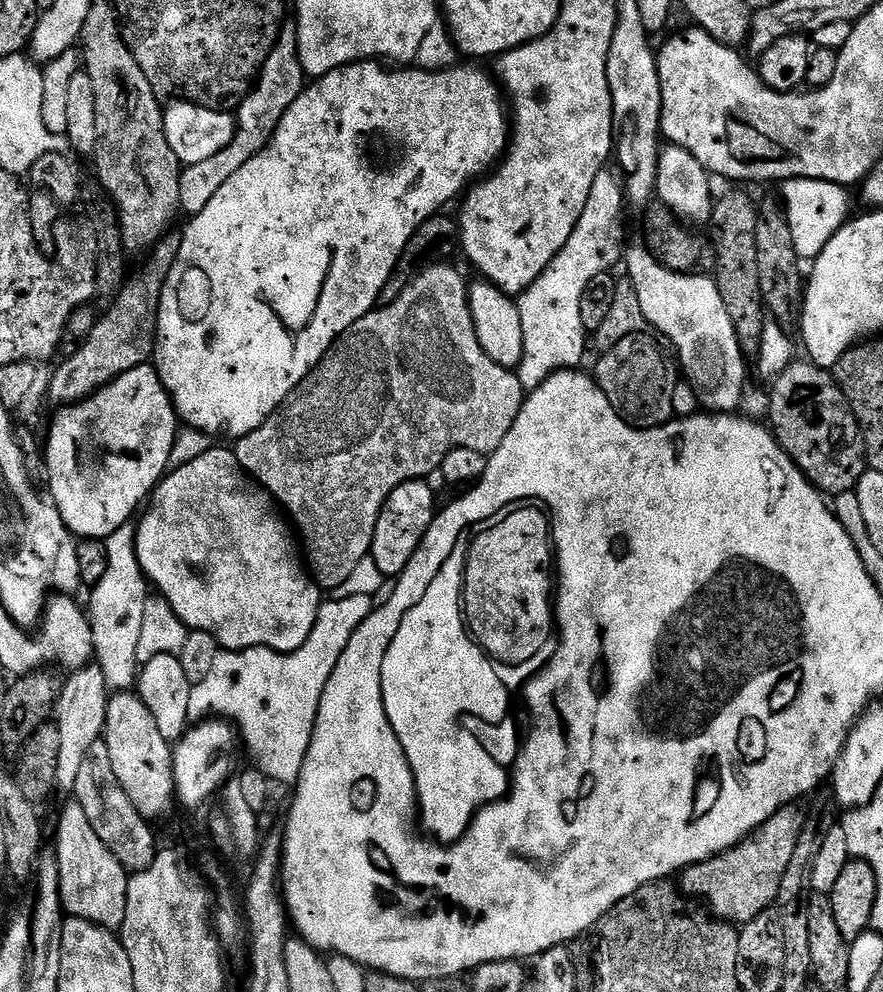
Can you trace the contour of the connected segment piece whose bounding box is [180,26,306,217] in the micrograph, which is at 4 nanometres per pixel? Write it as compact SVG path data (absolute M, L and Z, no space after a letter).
M288 26L280 33L276 44L272 47L272 53L266 58L260 75L256 77L251 92L240 101L238 111L235 113L236 133L233 141L224 150L220 150L214 157L206 162L198 162L197 165L185 167L180 173L180 206L189 217L197 216L202 210L206 210L210 198L226 186L226 181L238 174L250 158L254 158L272 140L272 136L278 130L286 110L294 106L294 98L298 98L306 87L304 67L300 61L300 51L296 41L295 27Z

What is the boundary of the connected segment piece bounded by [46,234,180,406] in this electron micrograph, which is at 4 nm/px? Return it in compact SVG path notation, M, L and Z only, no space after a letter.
M169 234L151 249L148 261L144 264L144 269L140 272L136 284L132 282L125 283L117 294L115 300L107 305L108 313L101 315L96 321L94 330L90 330L90 334L79 345L80 348L73 354L69 360L64 360L60 364L60 369L52 376L52 381L47 381L47 399L53 400L56 406L67 406L69 404L79 404L82 400L87 400L89 396L93 396L99 388L105 388L112 380L116 380L122 374L126 374L130 370L134 370L138 366L149 363L153 359L156 351L156 319L158 318L158 310L160 309L160 295L164 289L166 278L170 274L170 270L174 266L174 262L178 258L178 250L180 249L180 236Z

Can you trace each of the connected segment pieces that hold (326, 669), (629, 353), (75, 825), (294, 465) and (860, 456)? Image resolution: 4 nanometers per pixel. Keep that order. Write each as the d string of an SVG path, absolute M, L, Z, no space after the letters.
M366 594L335 599L321 603L314 630L298 650L275 652L273 648L241 647L240 652L217 651L210 674L191 685L188 693L189 721L217 716L231 722L257 764L253 765L269 781L292 786L302 774L322 690L326 690L326 682L330 682L330 674L334 674L334 666L338 666L338 658L342 658L354 630L374 611L373 597Z
M629 338L603 353L596 364L594 379L606 394L610 406L629 424L638 428L660 428L673 419L671 403L678 376L668 372L664 356L648 340Z
M72 802L60 820L60 841L56 844L54 859L60 871L60 897L65 913L103 928L123 929L129 873L125 872L118 858L110 854L102 838L94 834L94 826L90 826L90 818L86 818L78 802Z
M441 262L425 268L420 275L407 284L402 294L398 294L393 304L385 308L377 307L367 312L358 322L354 322L354 326L350 326L348 331L332 345L331 350L321 358L319 366L277 408L276 415L269 418L262 426L258 426L258 430L235 441L234 451L245 473L265 492L271 494L277 505L290 517L302 541L302 552L306 557L310 575L321 589L339 590L342 582L346 582L346 578L354 574L354 566L358 566L362 558L370 555L380 512L384 508L384 503L390 498L390 494L398 486L402 486L408 480L424 480L431 472L433 475L439 469L444 456L450 454L450 450L455 448L478 450L485 454L497 452L502 446L502 438L510 434L510 426L514 426L524 405L526 389L517 373L511 368L503 368L482 350L478 342L472 311L468 305L469 285L464 284L463 278L454 269L448 267L452 266Z
M803 363L789 364L785 372L771 381L772 397L768 400L768 416L772 419L770 431L787 459L794 461L821 493L851 492L866 471L860 423L844 392L836 385L835 375L814 363Z

